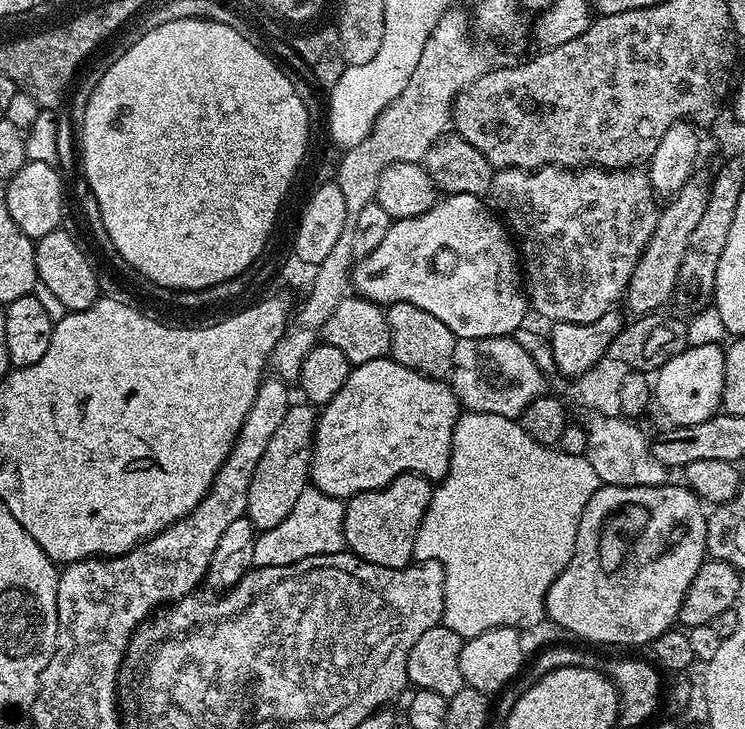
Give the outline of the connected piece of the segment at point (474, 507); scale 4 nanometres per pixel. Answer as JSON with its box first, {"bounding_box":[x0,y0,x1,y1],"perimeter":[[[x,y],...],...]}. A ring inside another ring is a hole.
{"bounding_box":[412,411,601,640],"perimeter":[[[461,411],[458,422],[454,426],[448,471],[433,487],[430,506],[422,518],[418,538],[414,542],[412,551],[412,555],[417,561],[436,560],[444,567],[443,627],[454,630],[454,634],[469,640],[478,634],[486,634],[486,630],[495,628],[525,630],[524,628],[534,627],[540,619],[543,621],[546,616],[544,610],[546,594],[574,554],[574,542],[578,538],[578,522],[582,518],[582,510],[586,510],[586,502],[590,502],[590,498],[594,498],[594,494],[601,486],[598,474],[594,474],[594,466],[590,466],[587,455],[568,454],[561,451],[559,447],[534,442],[534,438],[530,438],[530,434],[526,434],[526,430],[522,430],[519,419],[502,418],[502,414]]]}

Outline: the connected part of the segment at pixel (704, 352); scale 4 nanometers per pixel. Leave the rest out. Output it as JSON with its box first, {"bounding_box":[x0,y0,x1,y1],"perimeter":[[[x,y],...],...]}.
{"bounding_box":[652,343,724,427],"perimeter":[[[706,343],[703,346],[689,345],[657,369],[652,382],[652,396],[655,405],[658,404],[661,412],[671,421],[670,424],[673,427],[692,427],[699,422],[708,421],[719,411],[723,401],[724,386],[724,348],[720,344],[714,343]]]}

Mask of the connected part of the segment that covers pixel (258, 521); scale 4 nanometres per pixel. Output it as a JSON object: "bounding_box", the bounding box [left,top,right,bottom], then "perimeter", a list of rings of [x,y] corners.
{"bounding_box":[246,402,317,532],"perimeter":[[[307,402],[293,403],[286,410],[286,418],[274,438],[270,438],[258,466],[254,466],[254,478],[250,478],[250,494],[246,498],[246,520],[260,532],[278,526],[293,509],[304,488],[309,487],[312,471],[312,439],[316,436],[317,409]]]}

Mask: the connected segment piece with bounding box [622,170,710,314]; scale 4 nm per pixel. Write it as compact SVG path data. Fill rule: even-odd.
M697 170L692 177L685 182L682 190L678 190L667 201L668 204L659 209L654 226L654 234L650 236L650 242L646 242L646 250L642 258L638 258L638 266L634 266L634 274L630 278L628 287L625 288L622 297L623 303L628 303L627 311L632 314L652 314L660 308L672 296L672 291L678 288L680 281L680 267L682 266L682 254L686 254L686 246L690 242L690 234L694 234L694 226L698 226L702 218L702 210L706 210L708 201L709 173Z

